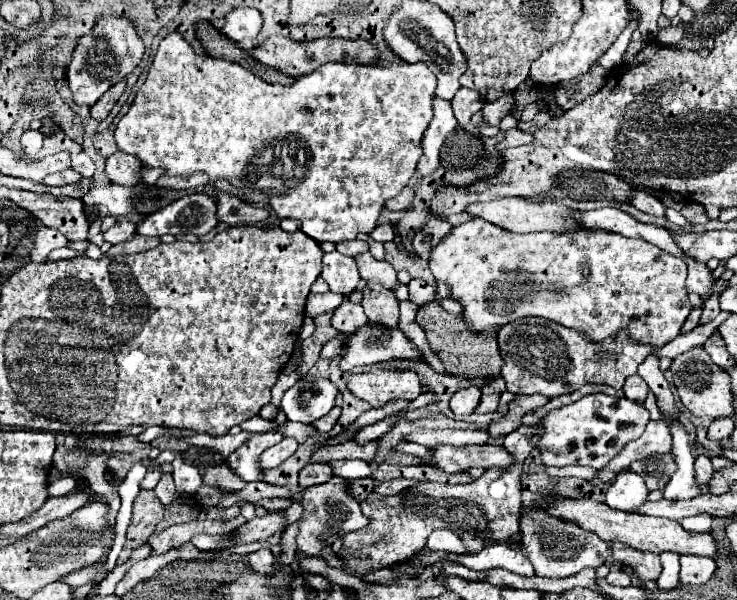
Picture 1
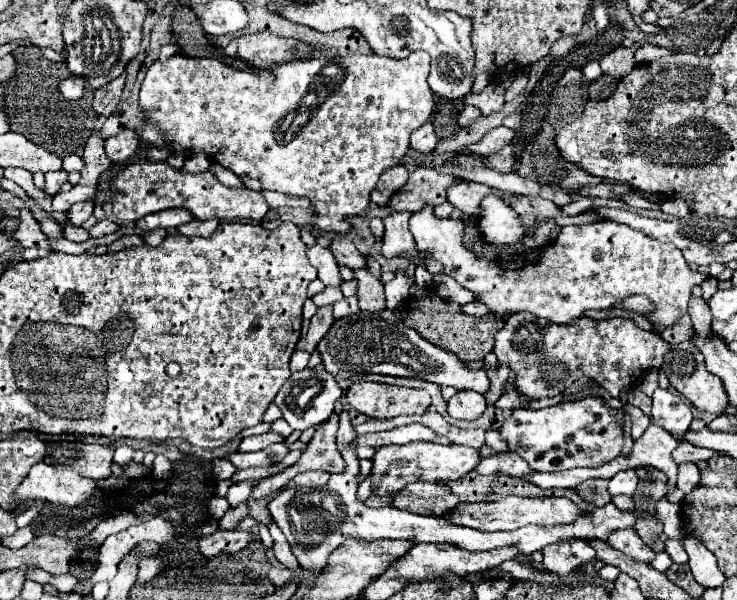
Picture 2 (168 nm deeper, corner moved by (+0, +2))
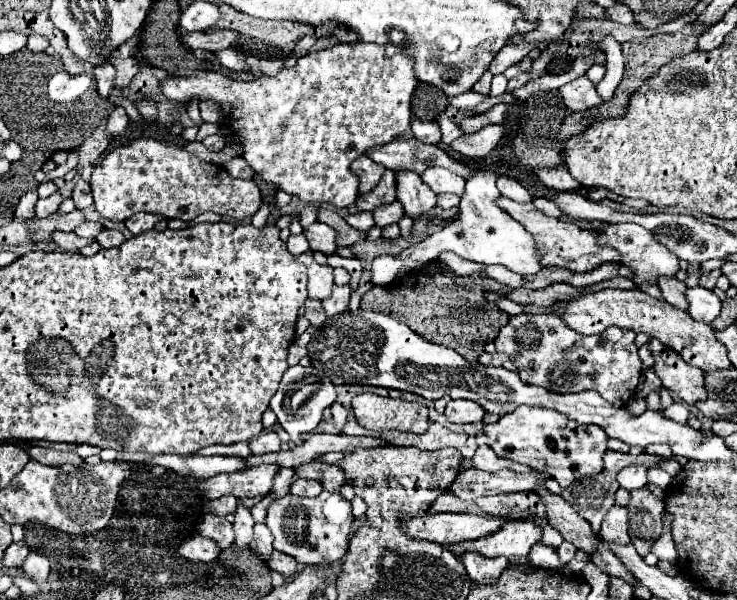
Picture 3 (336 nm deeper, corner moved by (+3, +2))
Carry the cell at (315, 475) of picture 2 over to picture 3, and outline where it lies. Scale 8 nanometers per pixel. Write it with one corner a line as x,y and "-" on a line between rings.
298,478
292,488
290,488
290,494
294,496
308,496
308,498
314,498
322,492
322,486
316,482
316,480
304,480
304,478

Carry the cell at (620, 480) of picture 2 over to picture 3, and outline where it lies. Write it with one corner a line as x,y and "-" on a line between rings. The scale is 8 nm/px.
626,466
618,474
618,484
626,490
642,488
642,486
646,486
646,482
648,482
648,478
646,478
646,468
644,466

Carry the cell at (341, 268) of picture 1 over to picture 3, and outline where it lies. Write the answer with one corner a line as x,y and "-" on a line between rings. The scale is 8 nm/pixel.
290,234
290,238
286,240
286,248
288,248
290,254
298,256
298,254
302,254
302,252
308,250
308,240
302,234
298,234
298,236
292,236

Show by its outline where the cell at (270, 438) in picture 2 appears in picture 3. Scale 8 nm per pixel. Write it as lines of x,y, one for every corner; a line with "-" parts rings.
262,432
254,440
250,440
250,450
252,454
268,454
268,452
278,452
280,450
280,438
276,432

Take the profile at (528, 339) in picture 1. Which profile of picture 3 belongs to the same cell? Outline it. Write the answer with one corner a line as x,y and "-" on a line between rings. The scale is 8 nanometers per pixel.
518,314
500,330
494,344
498,352
508,354
526,384
542,386
558,394
596,390
614,408
624,408
632,400
642,374
634,338
636,332
618,326
608,326
602,334
582,336
554,314

